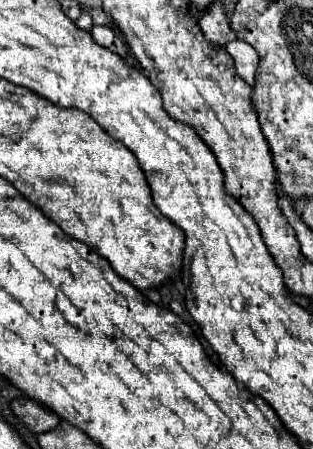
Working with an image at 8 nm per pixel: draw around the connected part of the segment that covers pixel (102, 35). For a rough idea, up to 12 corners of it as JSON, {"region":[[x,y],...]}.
{"region":[[94,26],[90,34],[100,46],[110,48],[114,32]]}

